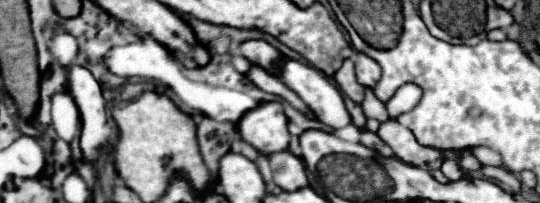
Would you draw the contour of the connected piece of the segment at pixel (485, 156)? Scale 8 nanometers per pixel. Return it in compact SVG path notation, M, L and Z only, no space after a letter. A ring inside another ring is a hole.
M474 147L474 149L472 149L472 153L474 153L474 157L476 157L482 165L496 165L496 167L500 167L500 165L502 165L500 155L498 155L496 151L488 149L488 147Z

